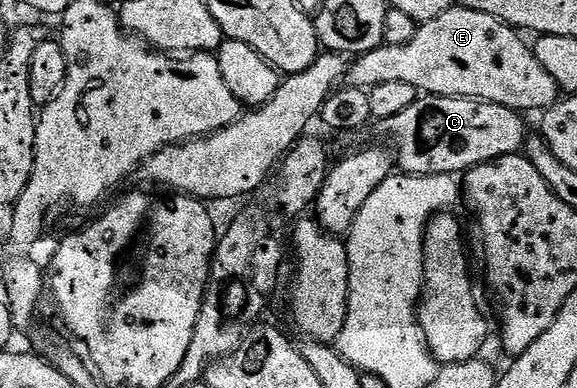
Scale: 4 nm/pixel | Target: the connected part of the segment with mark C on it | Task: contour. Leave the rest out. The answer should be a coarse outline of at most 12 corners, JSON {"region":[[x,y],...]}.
{"region":[[421,96],[388,119],[400,173],[464,175],[527,141],[518,111]]}

